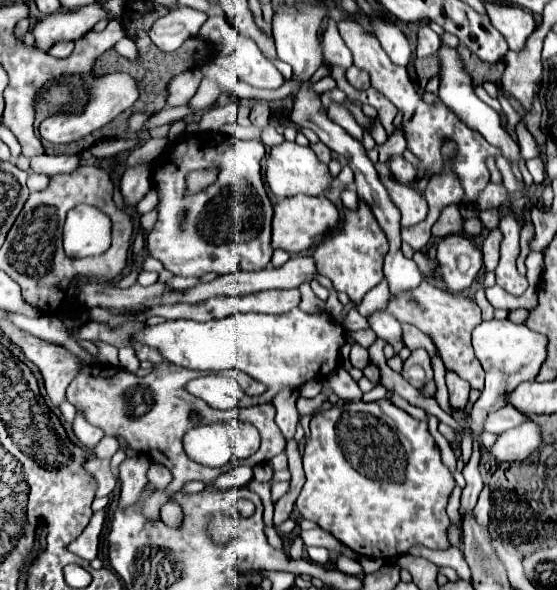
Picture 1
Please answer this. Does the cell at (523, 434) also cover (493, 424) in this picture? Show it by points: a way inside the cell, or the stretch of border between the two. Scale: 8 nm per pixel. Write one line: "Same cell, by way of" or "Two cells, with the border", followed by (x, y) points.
Two cells, with the border (498, 434), (503, 433), (508, 429), (516, 428), (518, 425), (524, 424), (526, 421), (529, 420)

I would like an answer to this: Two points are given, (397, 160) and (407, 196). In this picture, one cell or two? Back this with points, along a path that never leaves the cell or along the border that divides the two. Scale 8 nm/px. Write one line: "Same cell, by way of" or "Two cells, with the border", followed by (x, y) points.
Two cells, with the border (388, 163), (391, 174), (398, 181), (400, 181), (400, 183), (405, 183), (406, 185), (414, 185)

